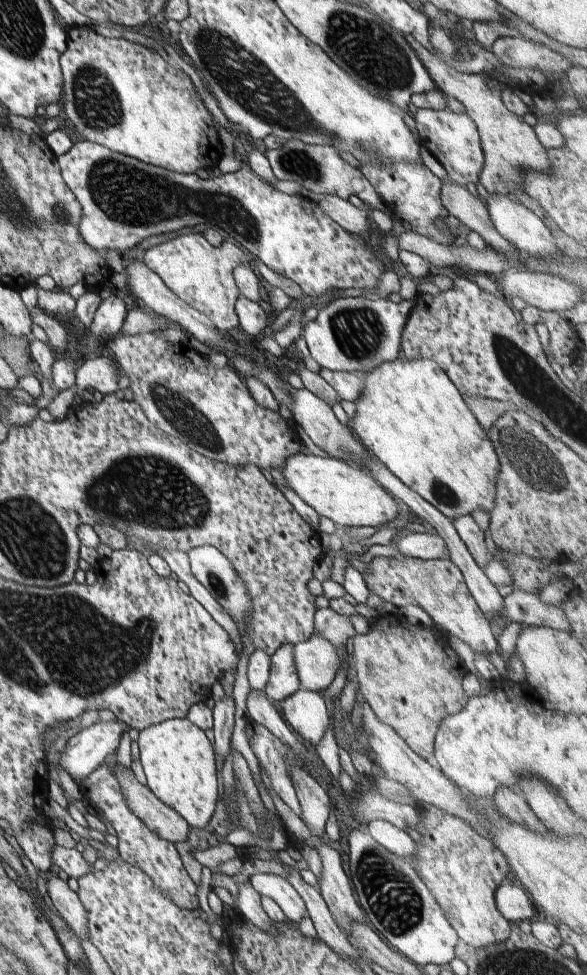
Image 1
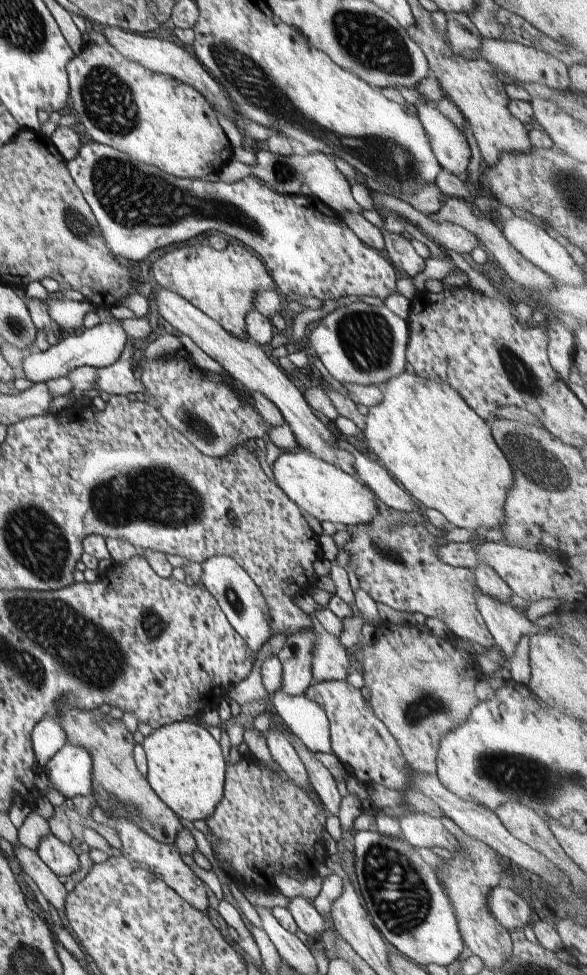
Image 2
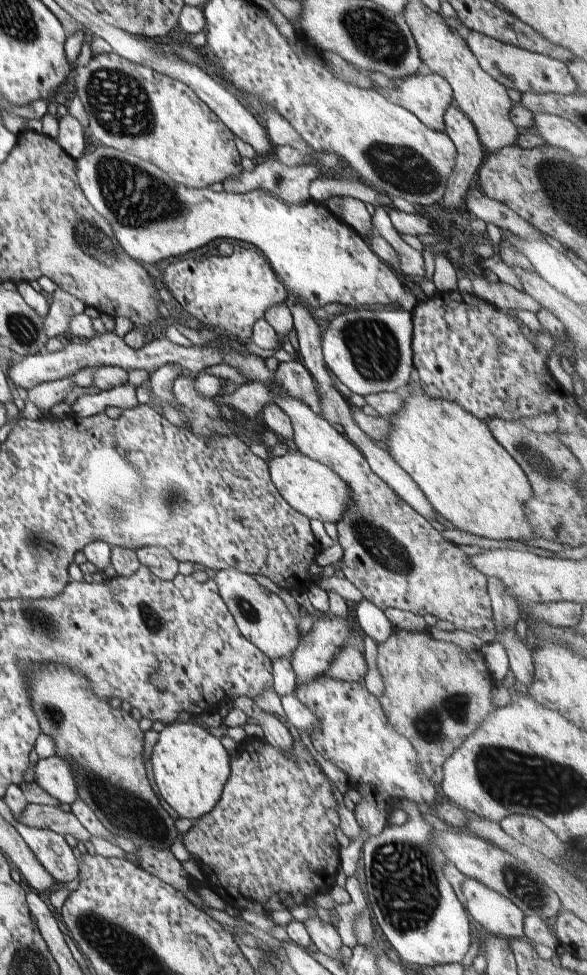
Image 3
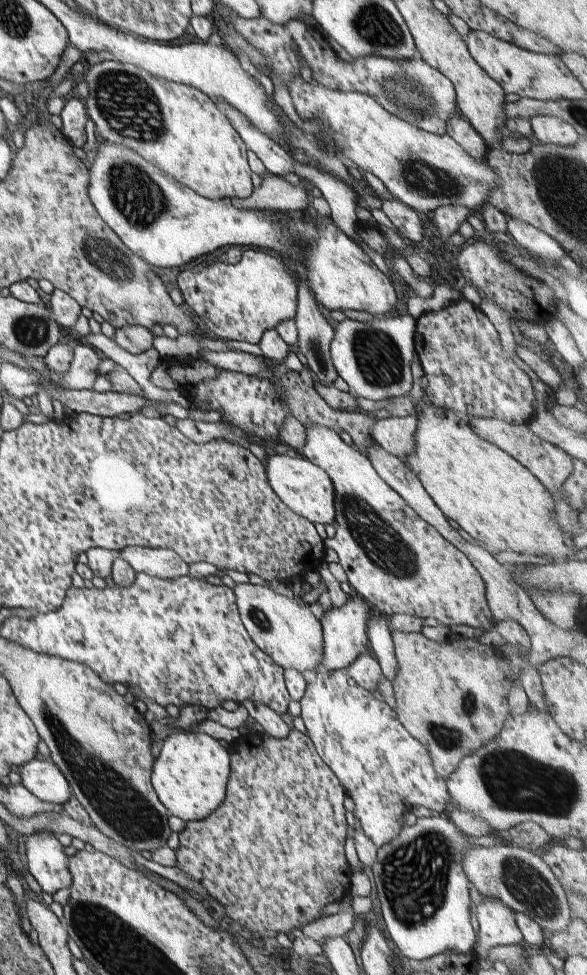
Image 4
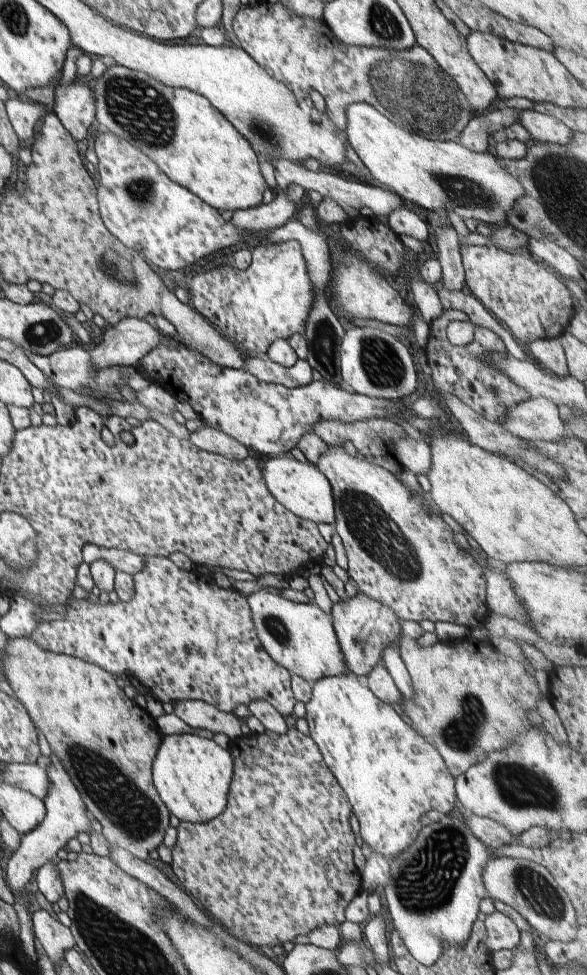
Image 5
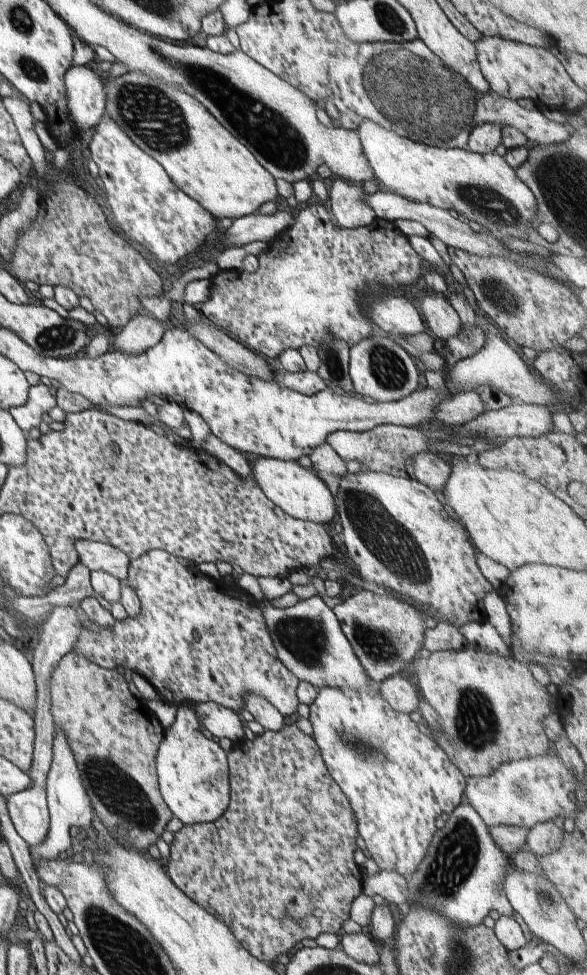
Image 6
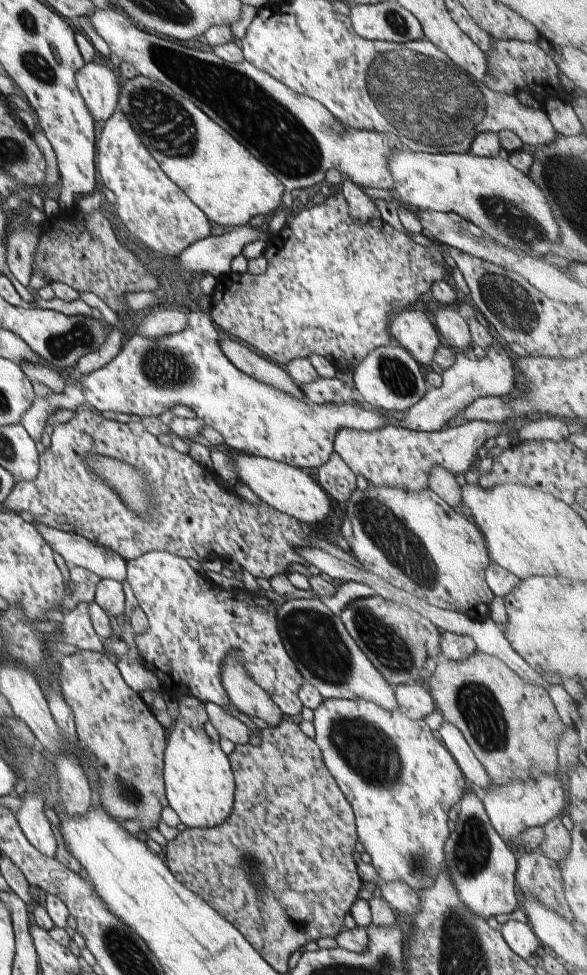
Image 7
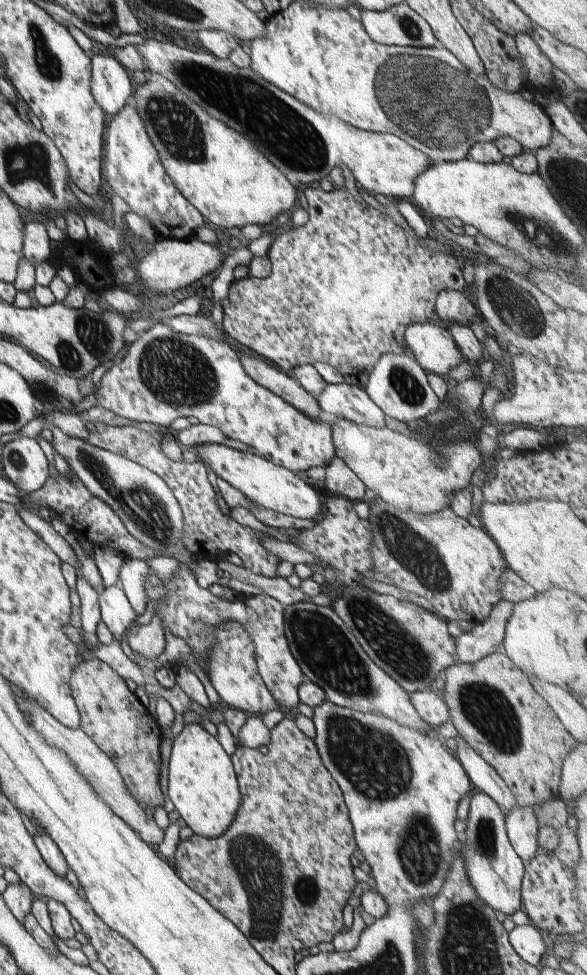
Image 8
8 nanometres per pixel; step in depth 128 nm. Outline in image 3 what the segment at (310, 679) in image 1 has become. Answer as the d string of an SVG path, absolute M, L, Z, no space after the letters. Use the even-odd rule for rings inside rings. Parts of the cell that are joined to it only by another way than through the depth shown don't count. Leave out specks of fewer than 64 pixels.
M347 642L334 657L325 674L337 679L358 683L360 678L366 676L366 672L368 672L368 665L364 655L353 642Z

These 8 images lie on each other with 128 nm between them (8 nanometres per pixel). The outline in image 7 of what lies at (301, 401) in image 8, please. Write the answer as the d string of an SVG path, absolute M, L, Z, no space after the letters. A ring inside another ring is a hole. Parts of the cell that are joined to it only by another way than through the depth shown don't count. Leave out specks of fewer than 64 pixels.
M230 338L220 339L220 350L228 361L244 374L294 398L305 400L305 395L297 383L278 364L262 358L260 354L252 352L244 344Z

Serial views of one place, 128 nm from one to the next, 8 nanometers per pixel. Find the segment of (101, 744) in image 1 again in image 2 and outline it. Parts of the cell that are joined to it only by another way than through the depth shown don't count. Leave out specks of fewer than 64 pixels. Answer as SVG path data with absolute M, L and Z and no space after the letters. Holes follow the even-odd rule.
M64 745L44 767L44 772L60 794L69 801L74 796L92 794L91 754L84 747Z

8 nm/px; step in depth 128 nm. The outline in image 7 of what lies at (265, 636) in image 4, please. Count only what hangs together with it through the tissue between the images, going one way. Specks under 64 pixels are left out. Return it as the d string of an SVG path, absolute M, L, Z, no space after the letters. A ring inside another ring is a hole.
M291 599L276 610L280 640L304 682L312 684L323 699L362 698L384 710L397 710L393 687L382 678L364 652L353 642L338 615L317 599Z

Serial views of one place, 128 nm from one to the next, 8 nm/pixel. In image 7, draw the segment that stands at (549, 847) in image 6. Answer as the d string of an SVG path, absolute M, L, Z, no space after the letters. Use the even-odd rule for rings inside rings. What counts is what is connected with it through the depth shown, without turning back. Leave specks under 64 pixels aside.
M556 816L542 828L544 842L537 847L537 850L540 850L550 860L562 862L568 856L571 846L570 829L566 816Z

